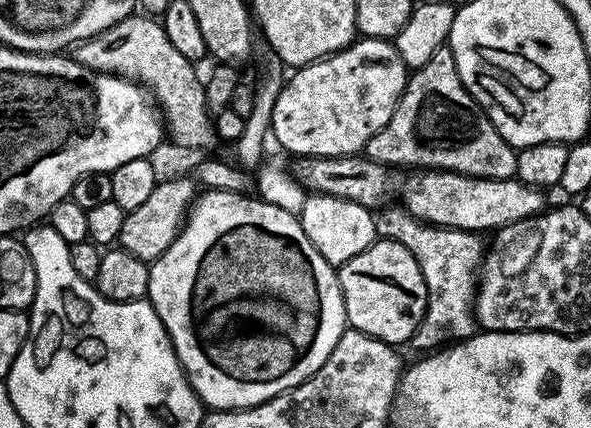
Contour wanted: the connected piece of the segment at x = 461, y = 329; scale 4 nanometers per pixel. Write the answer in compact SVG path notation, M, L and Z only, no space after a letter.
M401 207L389 209L377 222L377 236L408 247L408 251L412 251L412 259L420 263L426 284L426 310L413 335L412 345L426 349L422 351L437 351L474 336L474 298L484 256L483 238L479 234L469 233L467 229L440 229L436 225L427 225Z

